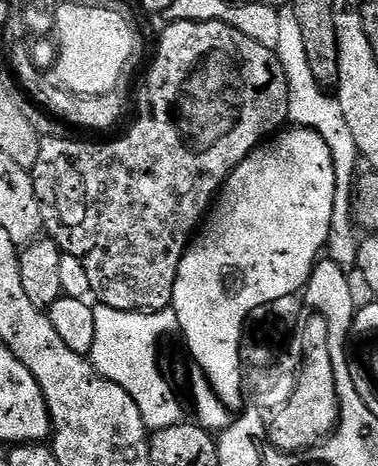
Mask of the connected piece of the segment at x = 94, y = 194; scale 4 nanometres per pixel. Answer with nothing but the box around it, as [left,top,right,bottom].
[54,24,290,313]

